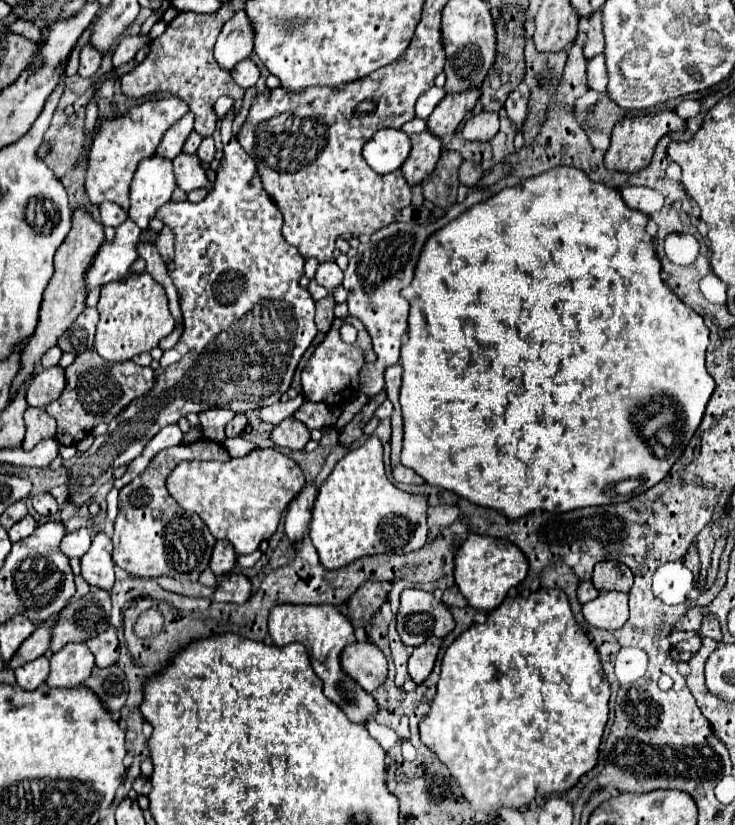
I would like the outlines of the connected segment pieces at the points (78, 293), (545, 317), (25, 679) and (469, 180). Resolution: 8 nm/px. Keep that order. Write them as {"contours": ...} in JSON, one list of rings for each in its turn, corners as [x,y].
{"contours":[[[[83,210],[73,212],[71,232],[67,234],[67,242],[63,242],[63,246],[55,254],[55,272],[53,272],[51,282],[47,284],[47,288],[43,292],[41,314],[39,314],[39,324],[37,324],[37,330],[35,330],[35,338],[31,338],[31,342],[21,352],[21,368],[19,368],[19,374],[15,376],[15,380],[11,382],[11,400],[19,394],[21,386],[31,380],[31,376],[35,374],[35,370],[41,364],[43,354],[57,344],[57,338],[85,310],[85,300],[87,300],[87,286],[85,286],[87,282],[85,282],[85,278],[87,278],[87,272],[89,272],[89,268],[91,268],[91,264],[95,260],[95,254],[99,252],[103,242],[105,242],[103,226],[97,224],[89,212],[83,212]]],[[[561,166],[523,180],[513,188],[503,188],[499,194],[475,204],[457,220],[437,230],[419,256],[413,282],[401,290],[411,304],[409,338],[401,346],[403,384],[399,402],[404,424],[401,464],[415,470],[427,484],[451,490],[471,504],[497,510],[509,520],[519,520],[535,510],[561,514],[577,508],[611,504],[615,502],[611,488],[621,480],[637,478],[641,480],[643,490],[661,482],[669,474],[673,462],[661,462],[653,454],[639,428],[633,424],[633,416],[655,396],[667,396],[675,400],[681,410],[689,442],[701,424],[715,382],[705,370],[709,330],[703,318],[683,304],[661,280],[661,262],[655,254],[653,238],[645,232],[647,222],[649,218],[639,210],[631,210],[617,190],[591,182],[579,168]]],[[[41,656],[33,662],[27,662],[15,670],[17,684],[23,690],[35,690],[39,684],[43,684],[47,680],[47,676],[49,676],[49,660],[45,656]]],[[[463,160],[461,170],[459,170],[459,180],[461,180],[461,184],[465,184],[465,186],[471,188],[471,186],[477,186],[481,182],[483,174],[485,174],[485,170],[479,164]]]]}

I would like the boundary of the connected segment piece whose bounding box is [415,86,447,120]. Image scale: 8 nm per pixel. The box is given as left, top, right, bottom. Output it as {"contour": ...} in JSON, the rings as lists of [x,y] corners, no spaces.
{"contour":[[[433,86],[431,90],[427,90],[423,96],[419,96],[417,100],[417,106],[415,106],[415,112],[417,112],[417,118],[423,118],[427,120],[427,116],[433,112],[433,108],[447,96],[447,92],[443,88],[437,88]]]}

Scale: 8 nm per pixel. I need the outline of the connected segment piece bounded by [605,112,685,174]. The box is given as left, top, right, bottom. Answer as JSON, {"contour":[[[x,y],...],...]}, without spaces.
{"contour":[[[661,112],[657,116],[639,116],[639,118],[625,118],[615,126],[611,134],[611,146],[605,154],[605,166],[611,172],[627,172],[627,174],[637,174],[639,170],[645,170],[651,164],[653,152],[657,142],[671,132],[683,132],[685,122],[675,114],[675,112]]]}

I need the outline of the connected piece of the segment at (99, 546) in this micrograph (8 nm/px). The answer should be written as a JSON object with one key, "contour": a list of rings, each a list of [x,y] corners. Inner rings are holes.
{"contour":[[[105,532],[93,536],[89,552],[81,558],[81,576],[89,586],[111,592],[115,584],[115,574],[111,560],[111,538]]]}

